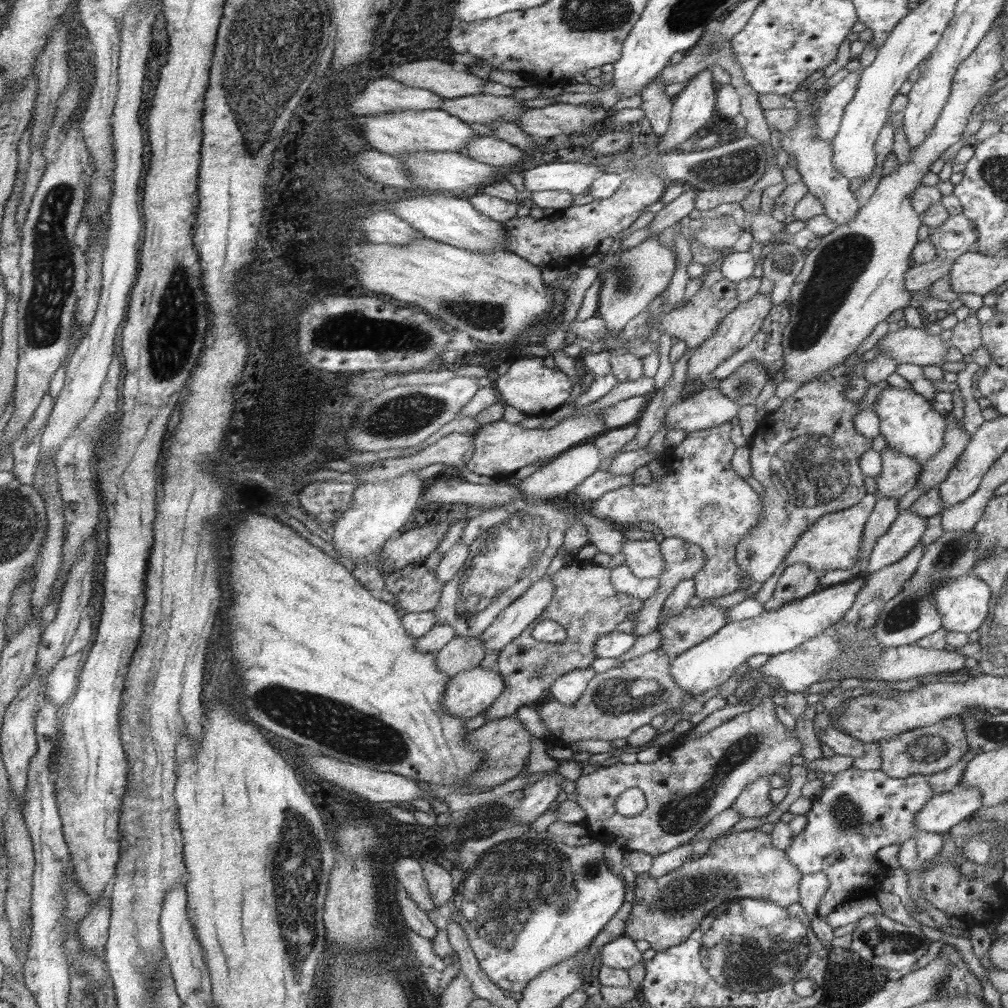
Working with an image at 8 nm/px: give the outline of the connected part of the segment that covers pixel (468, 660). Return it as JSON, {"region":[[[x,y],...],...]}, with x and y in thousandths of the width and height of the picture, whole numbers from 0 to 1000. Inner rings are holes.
{"region":[[[450,632],[438,642],[433,651],[438,668],[448,672],[475,661],[482,649],[477,632]]]}

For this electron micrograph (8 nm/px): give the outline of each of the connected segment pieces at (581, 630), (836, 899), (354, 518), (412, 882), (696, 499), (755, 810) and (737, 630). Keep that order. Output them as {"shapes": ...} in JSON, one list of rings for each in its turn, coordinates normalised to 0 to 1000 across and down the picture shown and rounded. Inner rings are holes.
{"shapes":[[[[619,551],[607,553],[603,563],[585,560],[587,556],[577,558],[579,563],[575,563],[575,557],[571,556],[549,569],[550,579],[553,579],[550,581],[549,596],[530,618],[533,620],[540,615],[553,617],[562,624],[563,634],[558,638],[533,636],[527,631],[530,620],[526,620],[521,628],[510,633],[494,648],[494,665],[503,683],[492,696],[481,704],[482,715],[509,710],[517,700],[529,700],[532,695],[541,694],[546,681],[553,673],[560,672],[568,665],[586,663],[592,653],[592,636],[601,629],[611,627],[611,621],[617,615],[622,615],[625,607],[637,605],[639,596],[617,587],[609,587],[605,579],[605,567],[611,562],[621,561]]],[[[845,761],[832,766],[827,773],[816,781],[814,789],[806,795],[804,806],[800,807],[801,818],[798,825],[788,828],[784,840],[779,843],[796,867],[817,866],[822,873],[821,883],[813,893],[811,907],[820,910],[829,903],[829,899],[847,889],[858,891],[861,888],[869,890],[874,882],[874,876],[879,871],[881,860],[873,856],[869,845],[873,841],[885,837],[895,838],[903,832],[909,833],[910,848],[914,855],[921,855],[937,841],[937,827],[910,823],[909,810],[926,792],[929,785],[923,779],[921,769],[906,769],[899,772],[883,772],[874,764],[853,764]]],[[[416,466],[402,468],[381,478],[370,478],[352,483],[346,505],[332,518],[325,540],[331,542],[335,551],[347,558],[377,547],[380,540],[396,530],[397,524],[408,516],[411,504],[417,498],[424,478],[414,473]],[[413,475],[413,476],[412,476]]],[[[397,850],[389,857],[389,863],[397,877],[421,905],[436,901],[429,895],[418,857],[414,851]]],[[[722,418],[682,430],[673,442],[660,445],[655,458],[663,467],[656,474],[644,481],[621,481],[586,497],[586,510],[591,514],[617,524],[645,518],[660,534],[676,534],[694,542],[700,558],[688,573],[694,594],[713,593],[732,586],[740,574],[731,556],[732,540],[755,520],[756,500],[752,488],[724,464],[724,454],[730,446],[724,437],[726,422]]],[[[768,768],[752,771],[724,801],[733,806],[738,812],[756,812],[757,810],[762,810],[771,802],[771,798],[766,797],[764,791],[762,791],[766,770]]],[[[857,570],[856,572],[851,572],[849,575],[845,575],[845,577],[838,577],[821,583],[813,583],[802,592],[778,599],[772,605],[756,606],[750,613],[719,620],[711,629],[696,637],[695,640],[688,641],[687,644],[683,644],[680,648],[669,653],[667,663],[665,663],[668,676],[672,677],[673,682],[677,683],[677,686],[683,688],[683,689],[687,689],[687,691],[698,691],[702,686],[710,684],[718,676],[722,676],[728,670],[729,665],[735,659],[738,659],[744,651],[762,649],[765,652],[788,645],[791,641],[811,633],[812,630],[822,624],[823,621],[835,615],[845,604],[858,578],[859,572]]]]}

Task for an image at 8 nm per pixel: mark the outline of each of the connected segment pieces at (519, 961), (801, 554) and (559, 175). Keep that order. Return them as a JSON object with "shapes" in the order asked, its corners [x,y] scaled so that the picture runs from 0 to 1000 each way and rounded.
{"shapes":[[[[541,828],[534,831],[518,830],[492,837],[485,843],[474,847],[469,854],[462,858],[459,874],[455,877],[449,889],[450,899],[452,899],[453,903],[450,912],[460,922],[476,960],[494,980],[497,980],[500,984],[520,984],[525,974],[529,973],[535,966],[540,965],[541,962],[548,961],[563,950],[568,949],[576,942],[581,941],[591,931],[591,928],[597,925],[603,914],[615,903],[615,899],[619,897],[621,879],[599,857],[599,853],[597,853],[597,843],[599,843],[597,839],[599,838],[589,834],[586,837],[581,837],[581,839],[563,839],[558,836],[557,833],[546,832]]],[[[859,489],[850,501],[830,509],[819,509],[813,517],[803,522],[795,530],[783,552],[780,552],[778,561],[791,559],[800,560],[806,566],[819,567],[821,565],[845,565],[853,554],[853,537],[855,536],[857,521],[868,503],[870,493],[867,489]]],[[[534,160],[530,164],[527,164],[525,167],[522,167],[517,173],[520,176],[519,182],[520,185],[530,190],[530,189],[540,189],[540,188],[560,188],[562,190],[564,190],[565,192],[568,192],[569,194],[569,199],[568,203],[570,200],[570,194],[575,193],[575,194],[580,194],[585,190],[585,187],[589,181],[589,178],[592,176],[593,172],[597,172],[599,170],[599,165],[592,165],[589,163],[579,163],[579,162],[571,162],[568,163],[567,161],[563,161],[562,162],[556,162],[556,161],[538,161]]]]}

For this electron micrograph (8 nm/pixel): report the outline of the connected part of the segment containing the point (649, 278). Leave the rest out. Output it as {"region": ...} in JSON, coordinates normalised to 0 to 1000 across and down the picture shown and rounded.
{"region":[[[644,235],[632,244],[609,253],[592,255],[589,252],[577,263],[593,267],[596,285],[591,313],[600,316],[604,331],[612,331],[629,313],[642,308],[644,302],[662,286],[672,264],[672,257],[669,246],[657,244],[652,236]]]}

